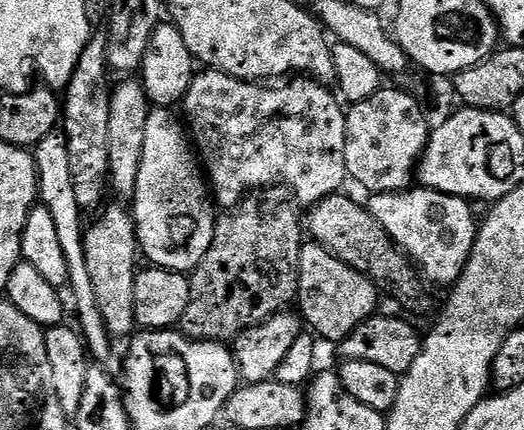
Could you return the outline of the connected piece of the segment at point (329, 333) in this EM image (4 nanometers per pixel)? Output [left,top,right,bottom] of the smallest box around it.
[297,240,379,343]

